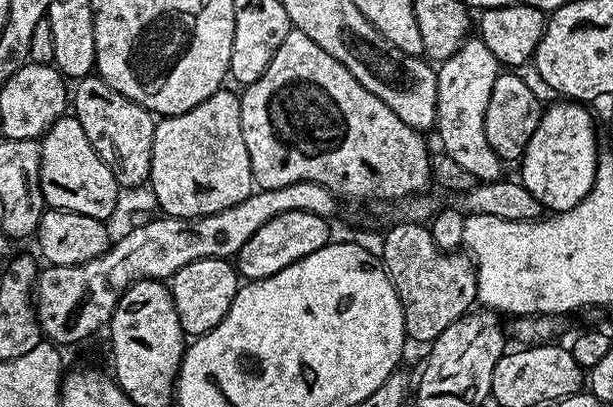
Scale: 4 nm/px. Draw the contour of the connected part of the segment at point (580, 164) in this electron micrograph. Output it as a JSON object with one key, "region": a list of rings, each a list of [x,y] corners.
{"region":[[[560,99],[541,112],[537,129],[530,135],[519,162],[518,180],[545,210],[559,215],[570,211],[590,191],[596,178],[596,125],[583,104]]]}

